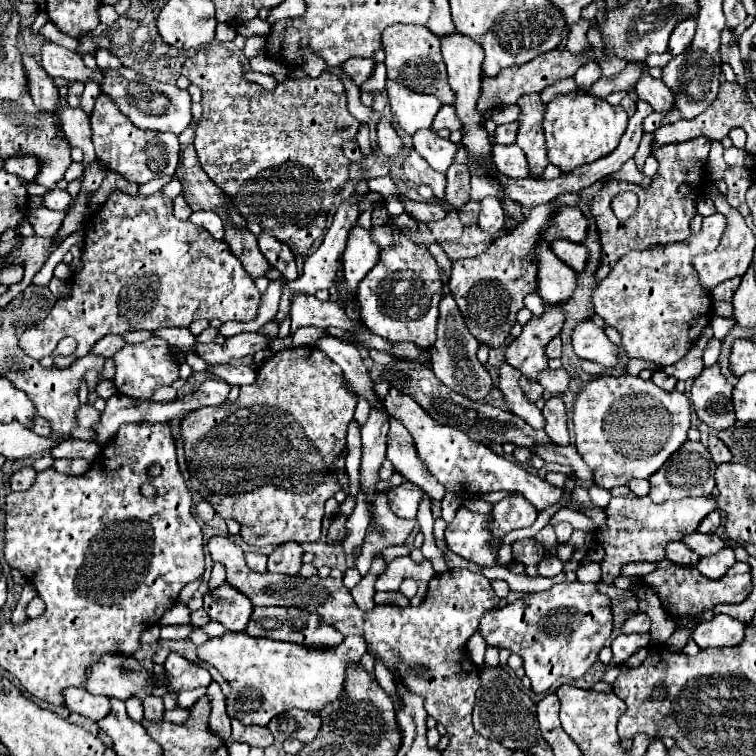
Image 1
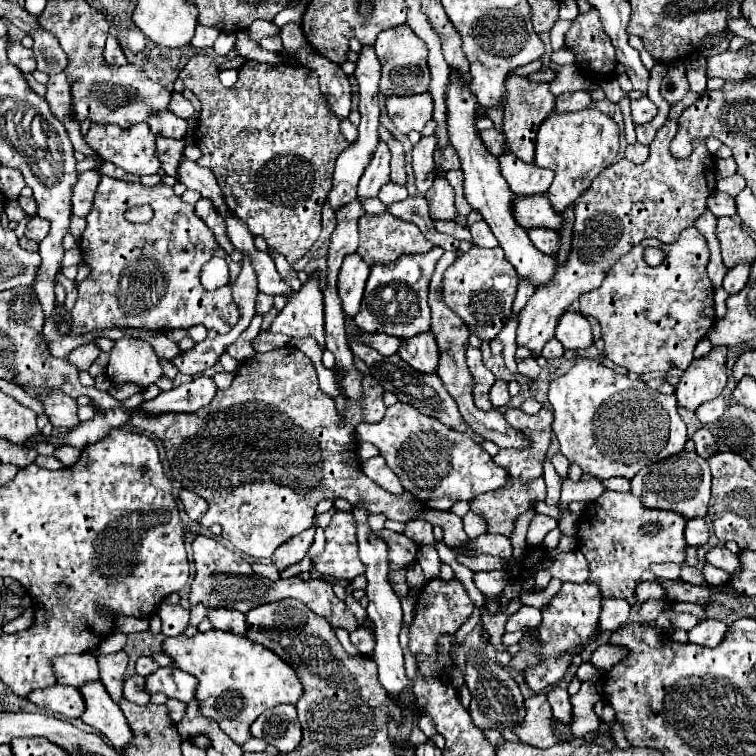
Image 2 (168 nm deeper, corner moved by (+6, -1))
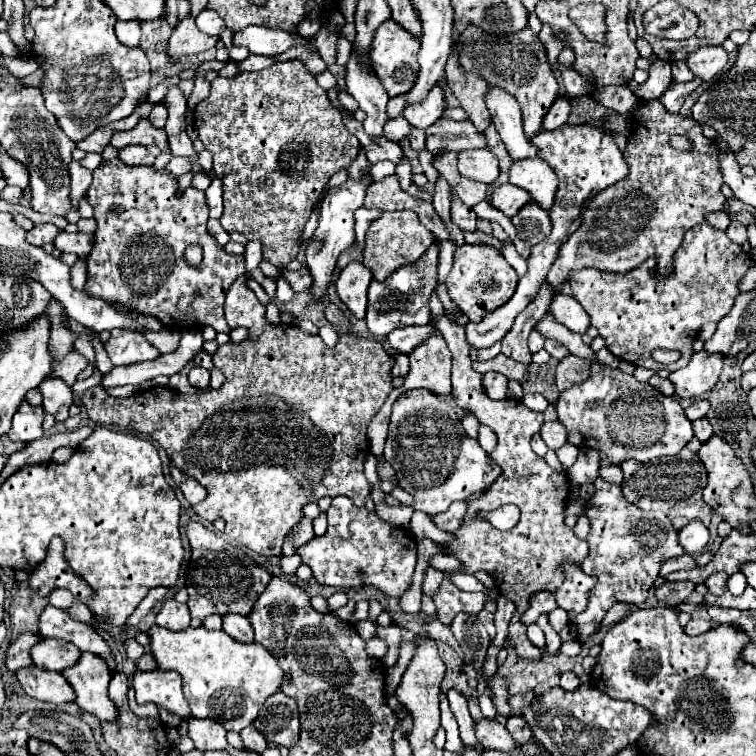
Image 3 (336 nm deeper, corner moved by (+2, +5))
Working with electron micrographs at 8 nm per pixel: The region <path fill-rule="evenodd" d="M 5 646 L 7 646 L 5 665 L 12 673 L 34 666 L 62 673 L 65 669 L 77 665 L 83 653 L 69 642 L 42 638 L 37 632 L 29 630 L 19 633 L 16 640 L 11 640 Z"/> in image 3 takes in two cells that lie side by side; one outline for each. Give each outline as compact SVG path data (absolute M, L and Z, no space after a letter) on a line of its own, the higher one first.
M24 631L19 633L16 640L11 640L6 644L7 651L5 652L6 668L12 673L18 672L20 669L34 668L34 660L31 657L33 647L43 641L42 637L38 636L37 632Z
M43 638L43 641L33 647L31 657L35 667L62 673L65 669L77 665L82 653L76 645L64 640Z

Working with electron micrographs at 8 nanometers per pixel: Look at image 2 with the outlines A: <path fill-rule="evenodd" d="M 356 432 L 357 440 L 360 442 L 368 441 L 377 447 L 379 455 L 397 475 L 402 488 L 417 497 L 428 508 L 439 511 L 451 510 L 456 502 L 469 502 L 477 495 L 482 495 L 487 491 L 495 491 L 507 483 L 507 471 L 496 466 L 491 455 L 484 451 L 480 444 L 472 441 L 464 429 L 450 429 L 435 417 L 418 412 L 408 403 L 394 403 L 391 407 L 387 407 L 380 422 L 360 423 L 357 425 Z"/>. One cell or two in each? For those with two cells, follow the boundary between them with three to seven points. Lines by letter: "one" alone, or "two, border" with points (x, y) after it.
A: one

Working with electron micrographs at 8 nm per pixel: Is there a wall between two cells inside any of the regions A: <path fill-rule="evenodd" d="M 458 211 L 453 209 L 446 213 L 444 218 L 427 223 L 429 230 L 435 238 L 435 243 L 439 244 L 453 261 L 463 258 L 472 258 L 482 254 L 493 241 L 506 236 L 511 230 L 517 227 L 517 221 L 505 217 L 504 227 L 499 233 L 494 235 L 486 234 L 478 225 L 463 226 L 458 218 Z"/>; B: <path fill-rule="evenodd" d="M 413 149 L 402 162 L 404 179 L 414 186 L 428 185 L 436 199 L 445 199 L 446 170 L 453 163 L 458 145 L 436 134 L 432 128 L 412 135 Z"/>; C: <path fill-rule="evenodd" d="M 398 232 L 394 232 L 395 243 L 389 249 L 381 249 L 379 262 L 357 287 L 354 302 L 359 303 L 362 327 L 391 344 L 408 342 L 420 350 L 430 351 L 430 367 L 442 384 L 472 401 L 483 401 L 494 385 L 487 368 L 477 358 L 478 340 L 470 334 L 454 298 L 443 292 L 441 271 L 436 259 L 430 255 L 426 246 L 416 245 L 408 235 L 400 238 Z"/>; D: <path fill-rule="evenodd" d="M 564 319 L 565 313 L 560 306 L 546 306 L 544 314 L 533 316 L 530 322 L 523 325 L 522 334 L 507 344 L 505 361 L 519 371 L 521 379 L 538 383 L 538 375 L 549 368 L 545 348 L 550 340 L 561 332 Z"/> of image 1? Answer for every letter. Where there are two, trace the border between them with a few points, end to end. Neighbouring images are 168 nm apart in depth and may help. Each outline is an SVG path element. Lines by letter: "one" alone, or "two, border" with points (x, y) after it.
A: two, border (464, 226), (457, 240), (444, 240), (438, 243)
B: two, border (412, 149), (434, 169), (444, 173)
C: two, border (445, 295), (438, 304), (436, 339), (433, 346), (428, 350)
D: one

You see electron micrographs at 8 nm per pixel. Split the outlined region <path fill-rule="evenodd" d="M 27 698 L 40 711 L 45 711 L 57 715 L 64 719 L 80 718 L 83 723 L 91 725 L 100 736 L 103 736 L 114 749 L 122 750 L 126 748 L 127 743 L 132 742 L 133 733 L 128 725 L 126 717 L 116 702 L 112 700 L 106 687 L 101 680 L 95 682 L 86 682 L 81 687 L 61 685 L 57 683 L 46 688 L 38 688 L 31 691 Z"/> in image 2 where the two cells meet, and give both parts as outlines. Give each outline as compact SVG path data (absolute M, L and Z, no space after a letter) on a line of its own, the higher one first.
M101 680L86 682L77 688L84 698L83 723L91 725L114 749L122 750L132 742L133 733L126 717L112 700Z
M57 683L46 688L31 691L27 698L40 711L57 715L64 719L80 718L85 711L84 698L77 687Z

